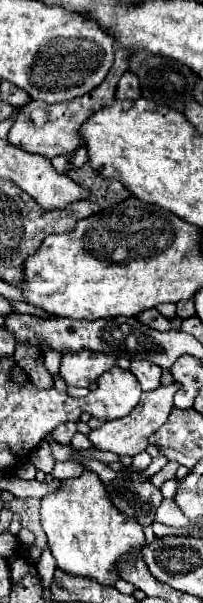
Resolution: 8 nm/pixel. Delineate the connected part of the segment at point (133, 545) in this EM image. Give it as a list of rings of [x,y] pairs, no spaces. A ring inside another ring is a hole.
[[[84,470],[78,478],[64,480],[60,490],[44,496],[40,516],[58,568],[66,574],[92,578],[104,586],[114,586],[120,580],[120,562],[126,558],[132,564],[136,552],[146,544],[142,526],[110,504],[100,478],[90,470]]]

